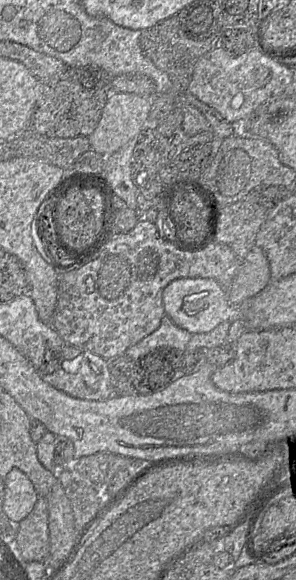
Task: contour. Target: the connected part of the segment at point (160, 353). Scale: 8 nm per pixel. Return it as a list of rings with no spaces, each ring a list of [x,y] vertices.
[[[160,347],[140,359],[132,359],[123,354],[107,360],[115,395],[140,395],[138,387],[141,383],[150,386],[153,391],[166,387],[174,380],[174,370],[181,367],[183,352],[171,347]]]

